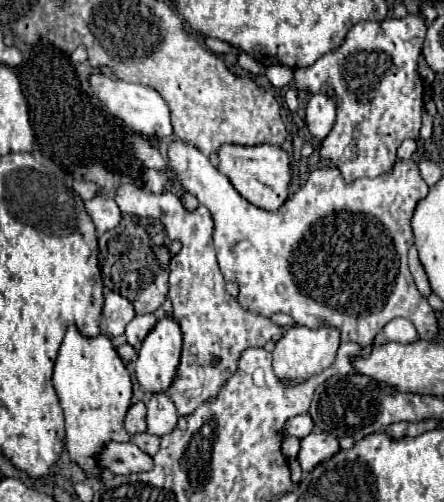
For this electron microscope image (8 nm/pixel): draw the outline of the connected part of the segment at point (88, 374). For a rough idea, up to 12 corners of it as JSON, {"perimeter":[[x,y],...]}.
{"perimeter":[[70,326],[52,384],[66,450],[98,476],[94,452],[130,440],[132,382],[104,334]]}

